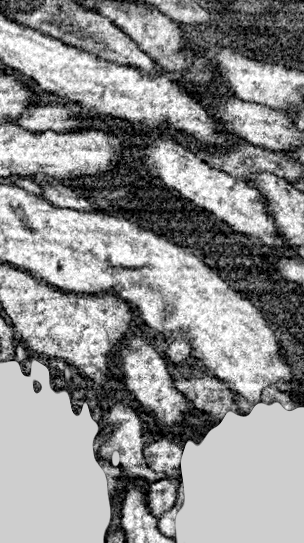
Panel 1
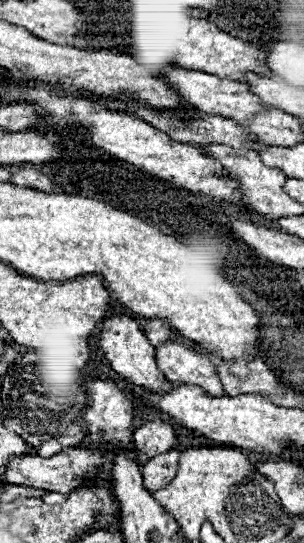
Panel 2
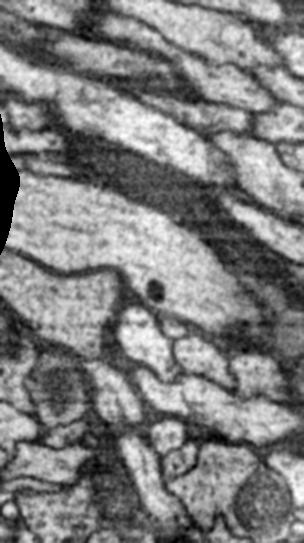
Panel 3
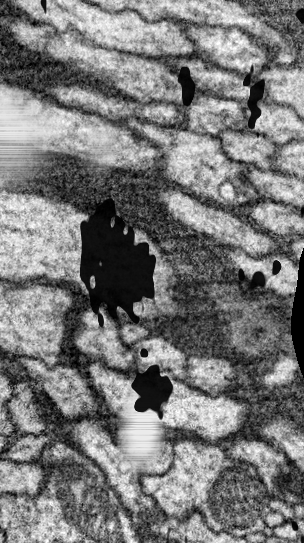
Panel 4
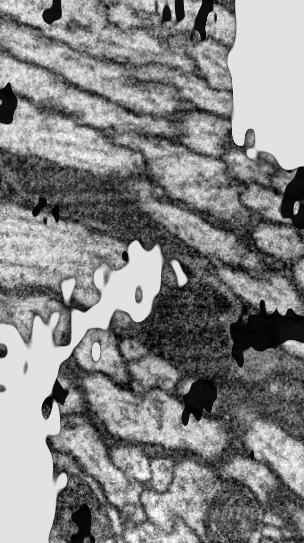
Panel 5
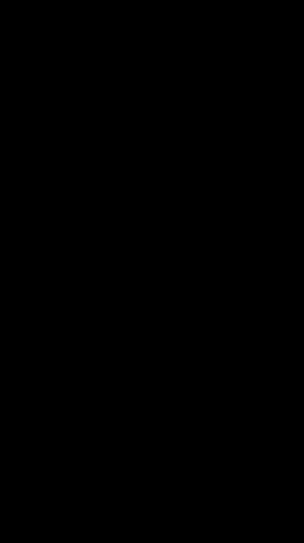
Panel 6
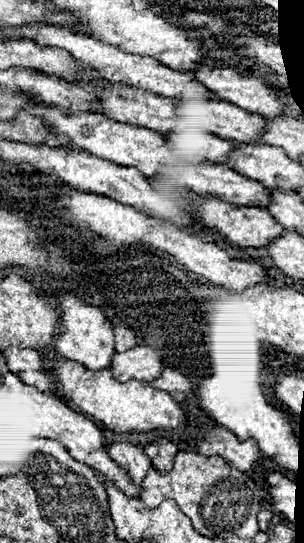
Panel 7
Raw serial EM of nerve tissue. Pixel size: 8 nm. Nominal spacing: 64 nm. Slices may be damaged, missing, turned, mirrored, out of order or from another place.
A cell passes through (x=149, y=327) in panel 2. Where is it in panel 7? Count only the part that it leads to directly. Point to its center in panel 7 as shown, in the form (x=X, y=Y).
(x=125, y=338)

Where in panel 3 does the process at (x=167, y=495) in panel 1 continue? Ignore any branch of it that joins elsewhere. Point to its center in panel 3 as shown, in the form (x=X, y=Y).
(x=178, y=463)

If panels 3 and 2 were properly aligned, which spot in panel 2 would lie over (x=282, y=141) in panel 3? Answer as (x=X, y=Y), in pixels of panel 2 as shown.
(x=256, y=139)

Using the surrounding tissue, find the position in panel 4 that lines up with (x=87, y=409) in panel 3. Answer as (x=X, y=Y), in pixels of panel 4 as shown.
(x=58, y=423)

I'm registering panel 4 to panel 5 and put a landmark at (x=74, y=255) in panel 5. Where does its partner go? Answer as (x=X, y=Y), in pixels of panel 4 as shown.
(x=65, y=236)

